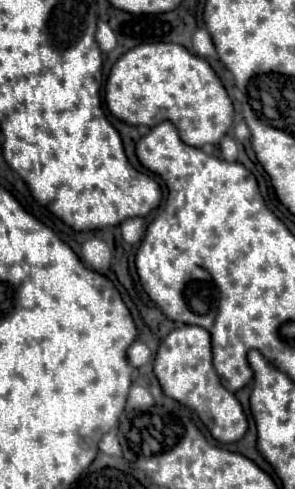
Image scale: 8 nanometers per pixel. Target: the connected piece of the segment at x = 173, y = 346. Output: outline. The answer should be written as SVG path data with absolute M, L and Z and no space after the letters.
M181 326L169 332L169 336L161 342L155 358L155 376L163 388L163 392L177 402L193 408L203 424L209 428L211 436L223 444L237 442L249 428L245 410L241 402L229 392L215 368L213 368L213 354L211 354L211 334L201 326Z

